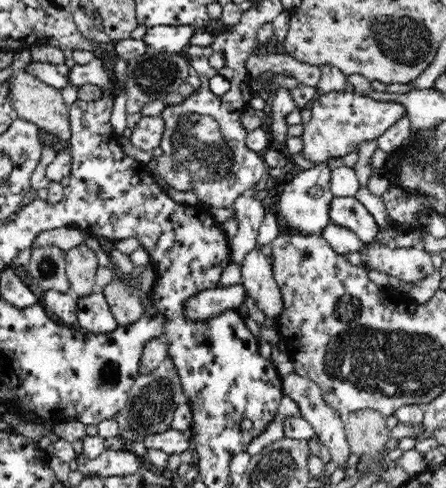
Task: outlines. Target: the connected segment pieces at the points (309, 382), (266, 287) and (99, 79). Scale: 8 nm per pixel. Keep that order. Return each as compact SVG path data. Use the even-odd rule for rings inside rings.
M294 372L281 377L283 393L290 396L300 410L302 418L305 418L312 426L319 441L326 446L331 454L331 460L337 462L338 465L344 466L346 470L346 460L350 456L350 447L345 435L344 418L338 415L322 397L322 389L311 378L300 376Z
M251 250L243 258L241 284L266 316L278 318L283 306L282 293L274 278L271 261L260 250Z
M94 58L85 66L72 66L68 72L68 86L80 87L84 84L94 84L106 92L114 92L114 74L107 64L98 58Z

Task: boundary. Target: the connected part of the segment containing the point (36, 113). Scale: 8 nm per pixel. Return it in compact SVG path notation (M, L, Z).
M23 50L22 52L15 52L13 62L13 73L8 80L11 84L9 93L9 102L12 110L17 112L17 117L38 125L40 128L55 134L62 139L62 142L68 143L71 138L70 121L69 121L69 107L66 106L62 91L58 88L50 87L48 84L40 81L38 77L34 77L28 73L28 64L30 64L30 52Z

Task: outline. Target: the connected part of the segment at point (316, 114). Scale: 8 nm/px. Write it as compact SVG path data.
M346 91L328 92L311 102L311 119L303 125L301 155L315 164L327 162L333 157L344 157L358 148L366 140L376 140L399 118L407 115L407 110L397 102L378 102L368 95L351 94Z

